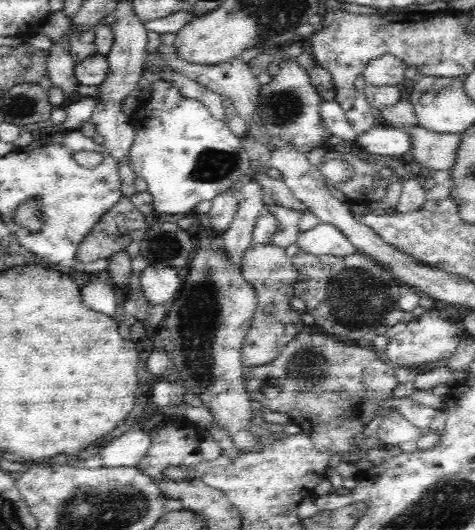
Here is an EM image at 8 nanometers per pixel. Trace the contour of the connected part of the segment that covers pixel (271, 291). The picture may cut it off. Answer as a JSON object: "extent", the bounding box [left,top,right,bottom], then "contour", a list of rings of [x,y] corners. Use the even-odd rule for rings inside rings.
{"extent":[240,243,306,368],"contour":[[[273,243],[259,249],[252,245],[240,263],[242,276],[256,289],[258,296],[258,305],[242,347],[242,363],[246,368],[270,363],[289,341],[306,330],[301,322],[300,313],[294,312],[289,305],[289,300],[295,296],[290,287],[295,283],[297,274],[289,269],[290,257],[285,250],[286,247],[279,247]]]}

